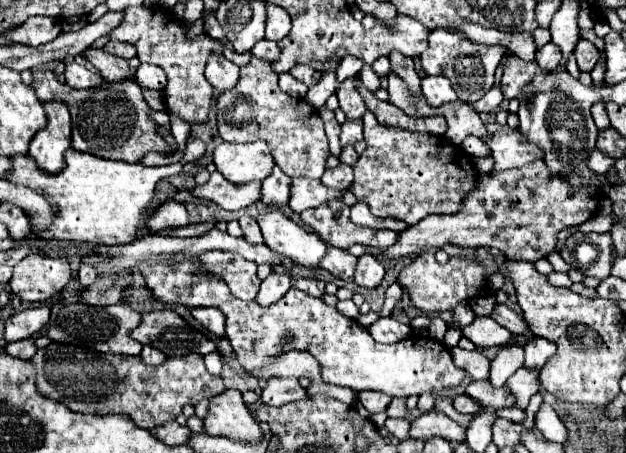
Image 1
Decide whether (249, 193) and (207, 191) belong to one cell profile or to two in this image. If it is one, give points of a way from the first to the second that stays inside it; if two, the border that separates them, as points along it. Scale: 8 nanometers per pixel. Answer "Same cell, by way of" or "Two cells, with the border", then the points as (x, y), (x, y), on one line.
Same cell, by way of (228, 189)

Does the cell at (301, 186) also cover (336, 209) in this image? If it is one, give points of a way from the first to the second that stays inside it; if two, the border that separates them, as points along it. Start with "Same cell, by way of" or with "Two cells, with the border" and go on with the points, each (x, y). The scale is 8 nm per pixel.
Two cells, with the border (299, 214), (300, 212), (307, 210), (308, 208), (315, 208), (316, 206), (320, 206), (320, 204), (327, 202), (329, 199), (341, 199)

